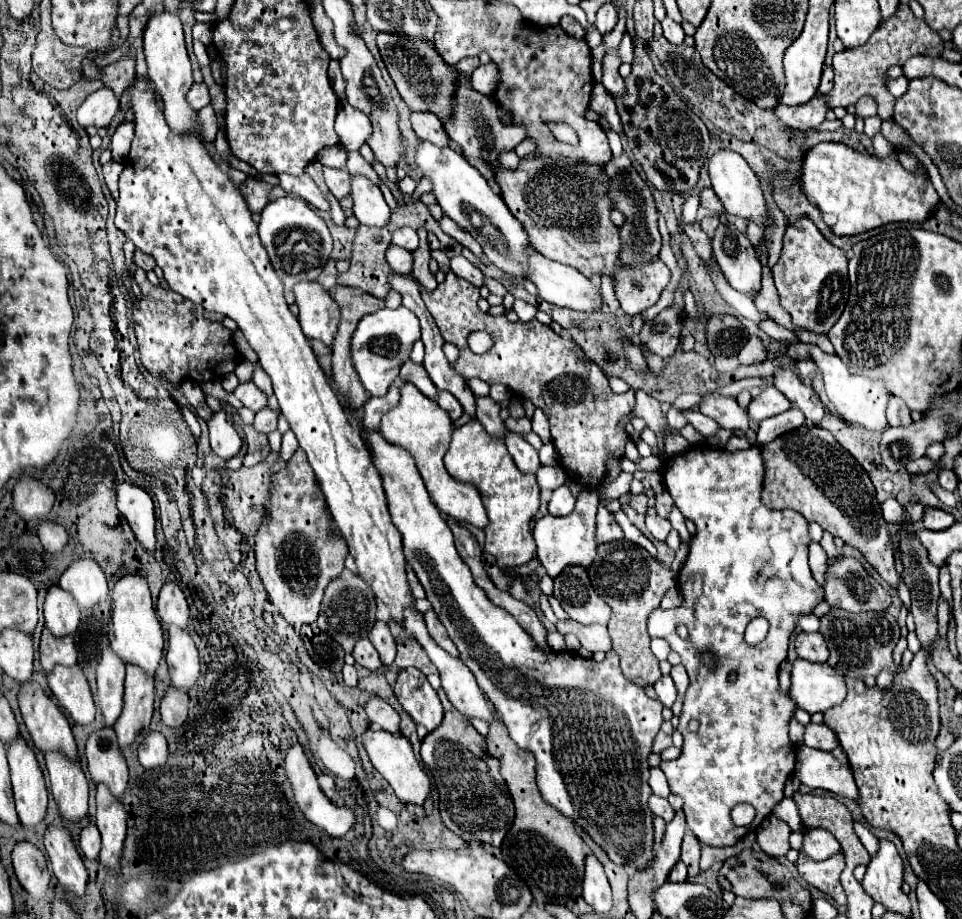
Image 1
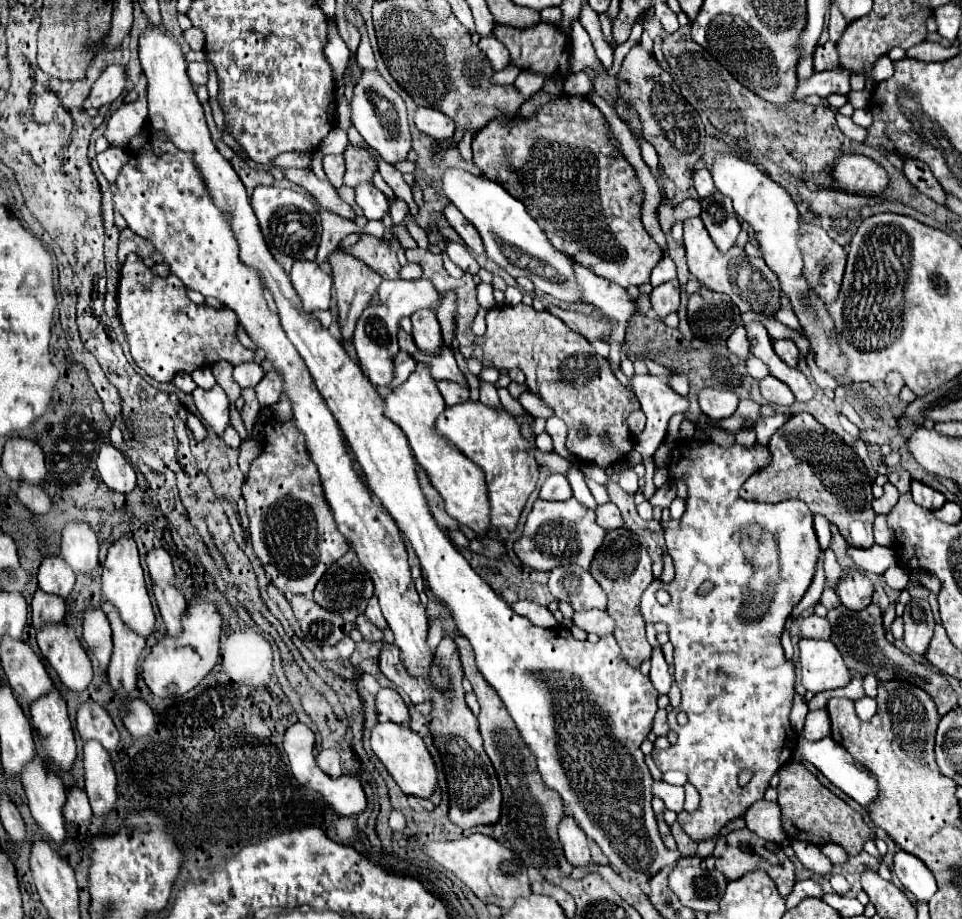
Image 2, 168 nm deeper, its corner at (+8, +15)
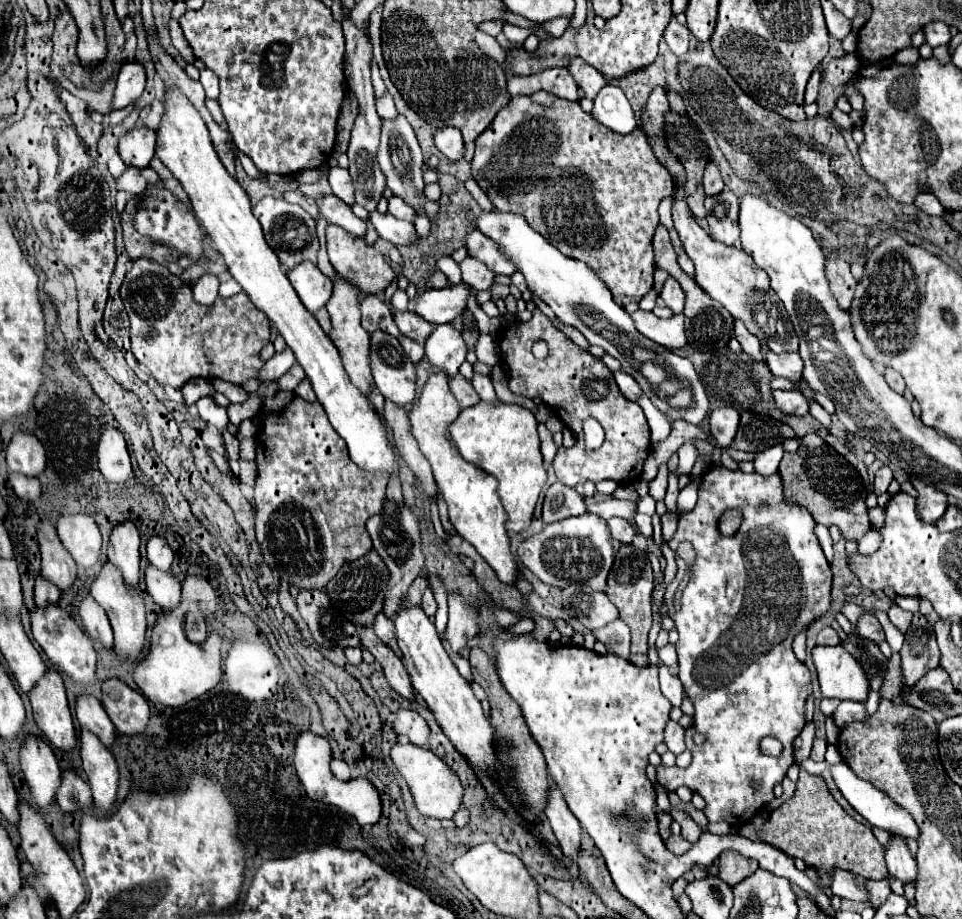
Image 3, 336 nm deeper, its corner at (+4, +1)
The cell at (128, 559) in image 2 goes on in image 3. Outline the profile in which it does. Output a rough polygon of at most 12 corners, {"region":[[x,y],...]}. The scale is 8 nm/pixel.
{"region":[[125,519],[113,527],[107,555],[137,589],[139,533]]}

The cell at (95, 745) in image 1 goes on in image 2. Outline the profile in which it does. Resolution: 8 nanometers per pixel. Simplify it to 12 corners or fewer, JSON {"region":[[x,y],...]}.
{"region":[[101,705],[79,707],[77,731],[83,741],[99,741],[109,753],[119,731]]}

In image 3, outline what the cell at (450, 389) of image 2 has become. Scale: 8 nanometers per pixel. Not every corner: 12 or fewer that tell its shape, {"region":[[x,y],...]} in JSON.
{"region":[[461,373],[449,379],[461,409],[479,403],[477,391]]}

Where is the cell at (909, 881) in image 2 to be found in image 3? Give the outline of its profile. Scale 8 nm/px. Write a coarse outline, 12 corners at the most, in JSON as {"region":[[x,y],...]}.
{"region":[[891,835],[885,861],[891,877],[917,879],[915,857],[901,835]]}

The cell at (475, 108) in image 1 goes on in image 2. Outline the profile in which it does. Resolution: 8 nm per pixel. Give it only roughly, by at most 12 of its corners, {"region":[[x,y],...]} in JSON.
{"region":[[519,73],[519,91],[525,99],[543,87],[543,77]]}

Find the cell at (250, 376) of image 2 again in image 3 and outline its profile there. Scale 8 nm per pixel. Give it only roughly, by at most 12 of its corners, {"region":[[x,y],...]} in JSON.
{"region":[[285,347],[261,369],[259,381],[279,379],[295,363],[293,351]]}

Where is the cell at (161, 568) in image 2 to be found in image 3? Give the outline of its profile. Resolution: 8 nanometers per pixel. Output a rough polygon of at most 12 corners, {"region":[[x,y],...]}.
{"region":[[149,537],[147,557],[161,571],[171,569],[173,551],[161,537]]}

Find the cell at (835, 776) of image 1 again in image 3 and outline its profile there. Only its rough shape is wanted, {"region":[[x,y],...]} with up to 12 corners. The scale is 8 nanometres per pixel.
{"region":[[833,765],[839,791],[873,827],[917,839],[903,807],[847,767]]}

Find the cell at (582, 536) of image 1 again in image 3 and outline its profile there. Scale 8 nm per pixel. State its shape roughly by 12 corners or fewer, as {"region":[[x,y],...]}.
{"region":[[585,513],[545,525],[519,561],[547,585],[605,591],[621,543]]}

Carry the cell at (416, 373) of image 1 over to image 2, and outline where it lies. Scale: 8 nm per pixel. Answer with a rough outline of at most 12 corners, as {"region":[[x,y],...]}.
{"region":[[403,329],[399,331],[399,347],[415,355],[417,345]]}

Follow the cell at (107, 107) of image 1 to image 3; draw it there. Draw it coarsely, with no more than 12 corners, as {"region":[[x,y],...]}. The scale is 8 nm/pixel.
{"region":[[125,61],[113,107],[123,109],[145,89],[145,69]]}

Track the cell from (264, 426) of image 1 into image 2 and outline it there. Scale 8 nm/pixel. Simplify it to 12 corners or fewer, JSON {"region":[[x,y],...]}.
{"region":[[269,371],[255,387],[263,409],[279,401],[283,383],[279,373]]}

